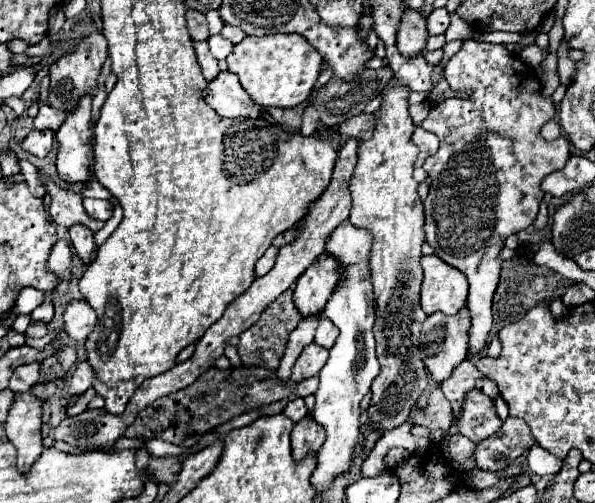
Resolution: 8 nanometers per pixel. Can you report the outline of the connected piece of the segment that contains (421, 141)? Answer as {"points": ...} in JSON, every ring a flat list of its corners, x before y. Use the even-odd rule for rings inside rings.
{"points":[[416,126,416,130,414,130,414,134,412,134,412,142,418,146,418,158,416,158,416,166,422,166,422,162,424,162,424,158,428,158,430,154,434,154,436,152,436,148,438,148,438,138,436,138,436,134,430,134,430,132,426,132,426,130,422,130,420,126]]}

